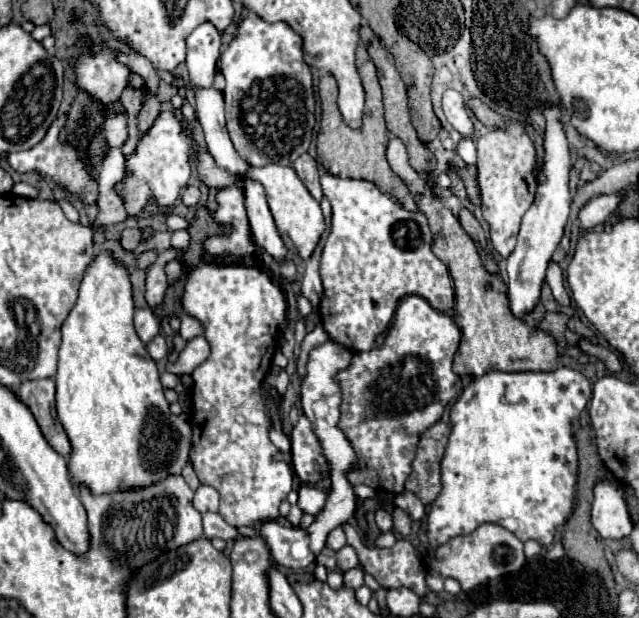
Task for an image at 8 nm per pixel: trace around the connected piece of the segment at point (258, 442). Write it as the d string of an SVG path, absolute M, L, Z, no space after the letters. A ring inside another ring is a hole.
M206 262L190 270L182 298L184 310L198 318L204 326L204 336L210 342L210 356L200 364L194 378L194 418L192 418L192 452L194 470L202 484L212 486L220 492L220 516L232 526L260 526L268 520L278 518L278 506L286 500L292 490L294 472L288 462L274 462L272 456L278 448L270 442L270 417L260 396L260 382L272 366L276 350L276 334L286 324L286 296L272 282L268 272L248 264L218 264Z

